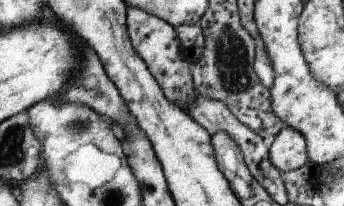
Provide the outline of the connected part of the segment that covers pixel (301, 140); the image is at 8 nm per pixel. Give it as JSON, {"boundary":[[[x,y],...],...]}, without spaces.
{"boundary":[[[285,127],[269,149],[270,161],[282,173],[302,167],[308,160],[307,139],[300,131]]]}

